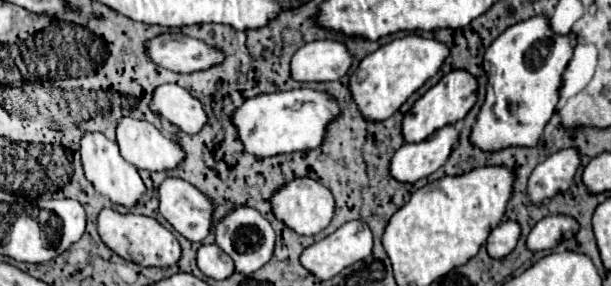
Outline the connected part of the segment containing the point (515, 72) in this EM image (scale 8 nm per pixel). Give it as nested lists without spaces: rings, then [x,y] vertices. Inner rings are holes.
[[[530,17],[520,25],[506,29],[484,55],[484,71],[488,77],[486,99],[476,115],[470,143],[480,151],[500,151],[506,147],[532,147],[538,143],[544,125],[554,115],[562,73],[572,57],[572,41],[548,29],[546,17]]]

